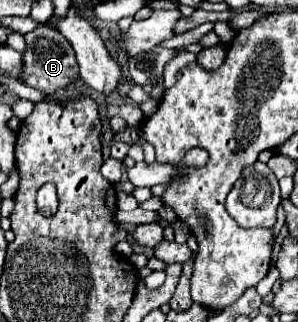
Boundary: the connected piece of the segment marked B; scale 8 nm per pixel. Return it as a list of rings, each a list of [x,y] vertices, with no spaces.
[[[38,25],[34,31],[24,35],[26,39],[26,51],[24,51],[24,73],[22,81],[30,87],[36,87],[48,95],[54,95],[58,89],[64,89],[80,79],[80,73],[76,71],[76,57],[72,51],[72,45],[64,35],[48,25]]]

